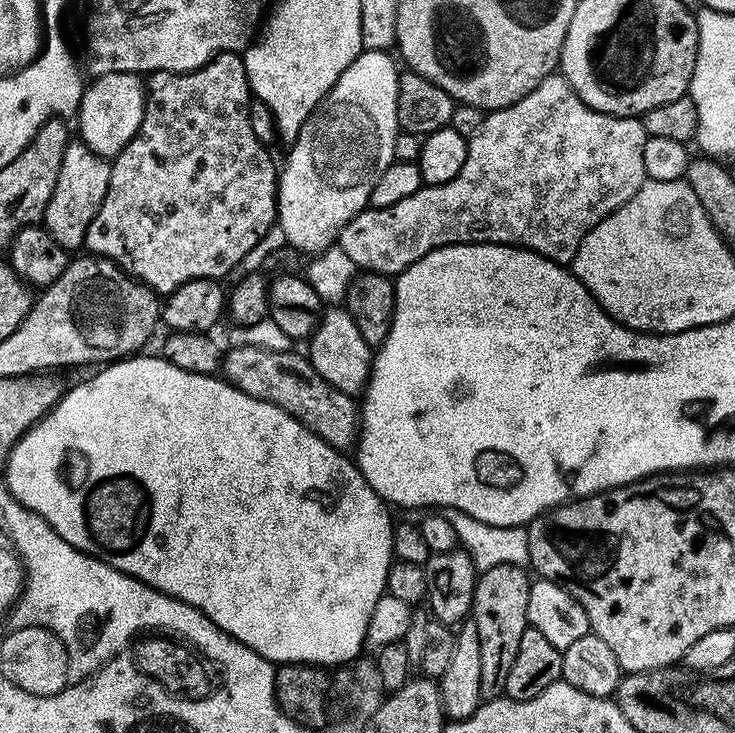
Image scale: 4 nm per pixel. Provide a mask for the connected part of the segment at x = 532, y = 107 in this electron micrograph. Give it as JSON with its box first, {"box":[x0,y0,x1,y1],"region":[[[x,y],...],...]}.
{"box":[338,74,648,278],"region":[[[553,74],[545,78],[534,90],[530,90],[526,98],[514,102],[514,106],[506,106],[502,110],[485,115],[482,130],[478,130],[478,134],[474,134],[474,138],[468,142],[466,163],[458,172],[458,178],[445,184],[430,184],[420,188],[414,194],[410,194],[410,198],[402,198],[402,202],[394,202],[394,206],[365,208],[350,222],[346,222],[346,226],[339,234],[338,246],[346,250],[350,262],[354,262],[357,269],[378,272],[389,278],[399,276],[401,272],[414,262],[421,260],[426,254],[433,252],[435,248],[445,248],[451,244],[507,244],[514,248],[526,248],[529,252],[536,252],[547,260],[554,261],[555,264],[571,265],[573,258],[578,254],[578,246],[582,246],[582,238],[586,238],[588,231],[598,226],[598,222],[602,222],[610,214],[614,214],[614,210],[630,202],[630,198],[638,194],[638,190],[648,179],[645,165],[645,147],[648,138],[643,119],[635,116],[611,116],[594,110],[586,106],[582,98],[578,98],[578,94],[574,94],[574,90],[564,81],[563,76]]]}

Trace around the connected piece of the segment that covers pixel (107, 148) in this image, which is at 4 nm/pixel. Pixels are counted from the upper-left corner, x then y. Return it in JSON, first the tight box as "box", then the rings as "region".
{"box":[78,72,146,158],"region":[[[111,72],[97,76],[84,89],[78,119],[80,119],[79,139],[99,156],[115,158],[127,146],[130,138],[142,126],[144,117],[144,97],[146,84],[137,73]]]}

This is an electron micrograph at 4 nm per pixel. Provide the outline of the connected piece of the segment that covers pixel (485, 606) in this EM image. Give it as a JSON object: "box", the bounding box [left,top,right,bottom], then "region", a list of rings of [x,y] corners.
{"box":[470,564,530,700],"region":[[[507,564],[479,573],[474,590],[470,618],[478,626],[478,642],[482,642],[482,682],[480,694],[484,700],[499,700],[504,696],[510,665],[518,654],[522,634],[528,627],[526,602],[530,599],[530,576],[523,567]]]}

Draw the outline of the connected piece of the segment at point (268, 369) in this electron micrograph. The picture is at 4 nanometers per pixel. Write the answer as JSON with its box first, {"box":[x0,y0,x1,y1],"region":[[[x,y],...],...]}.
{"box":[222,344,360,450],"region":[[[237,344],[225,351],[222,372],[229,384],[254,398],[286,410],[286,414],[302,422],[302,426],[325,440],[331,448],[348,450],[357,443],[360,426],[357,401],[330,386],[330,382],[326,382],[326,378],[314,370],[307,355],[300,353],[299,356],[295,350],[279,352],[262,346]]]}

